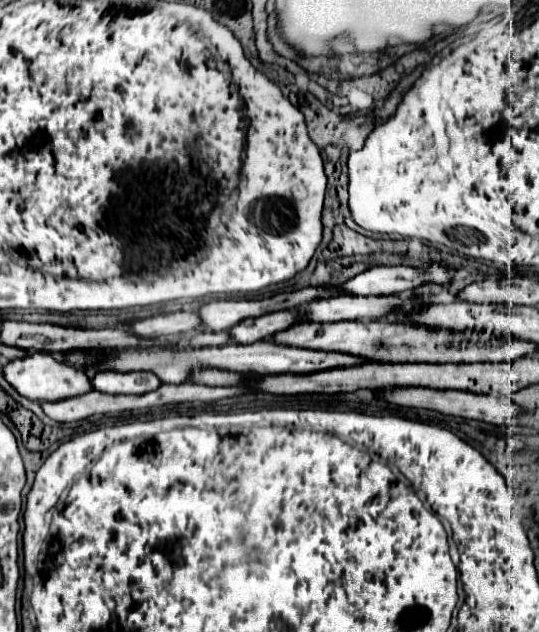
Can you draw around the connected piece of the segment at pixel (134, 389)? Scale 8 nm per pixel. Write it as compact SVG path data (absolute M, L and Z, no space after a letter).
M98 373L92 379L92 385L94 389L110 395L124 395L124 393L142 395L158 389L162 381L158 381L154 373Z

